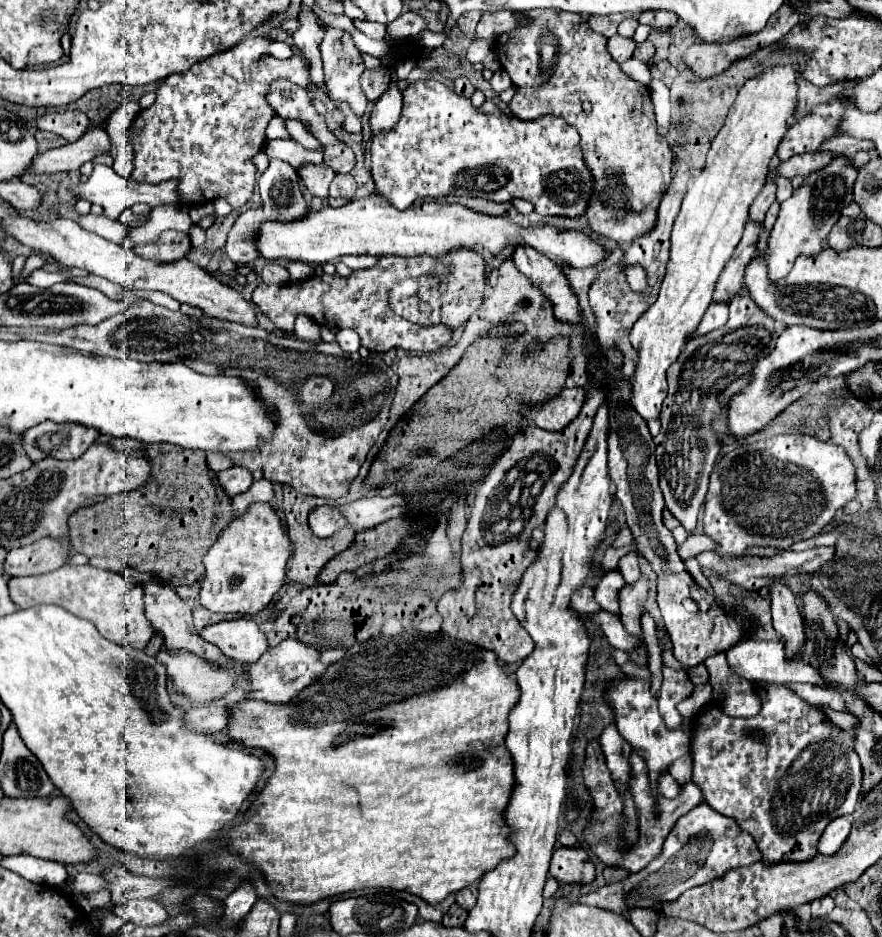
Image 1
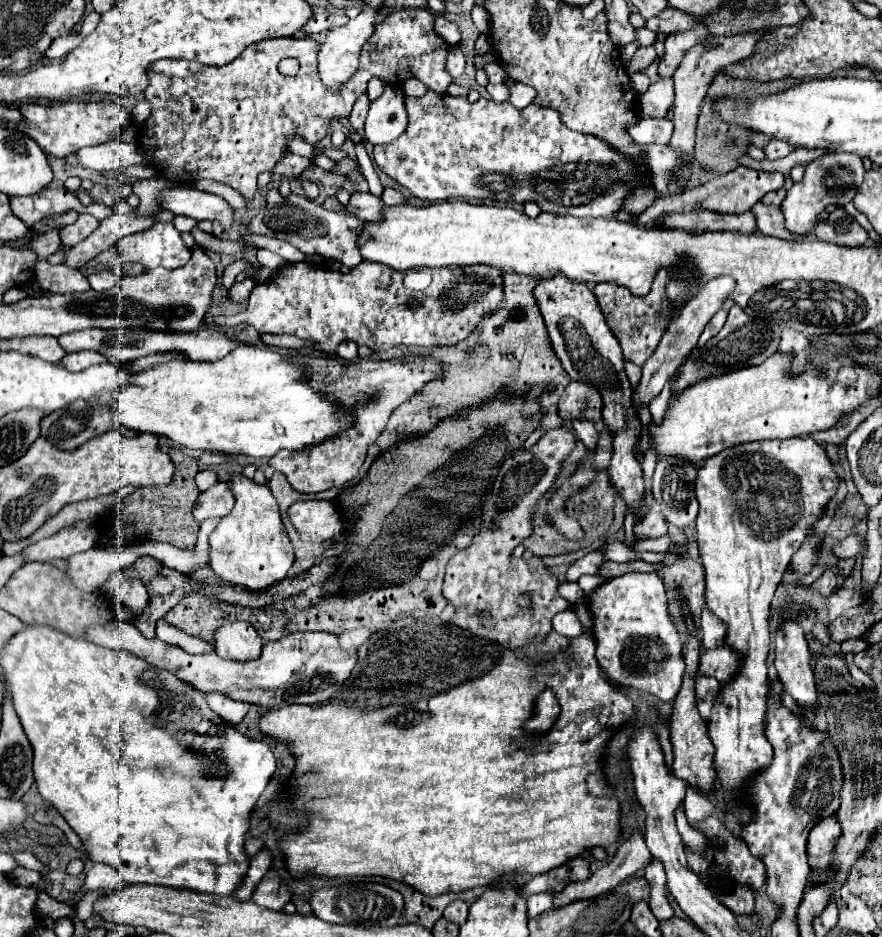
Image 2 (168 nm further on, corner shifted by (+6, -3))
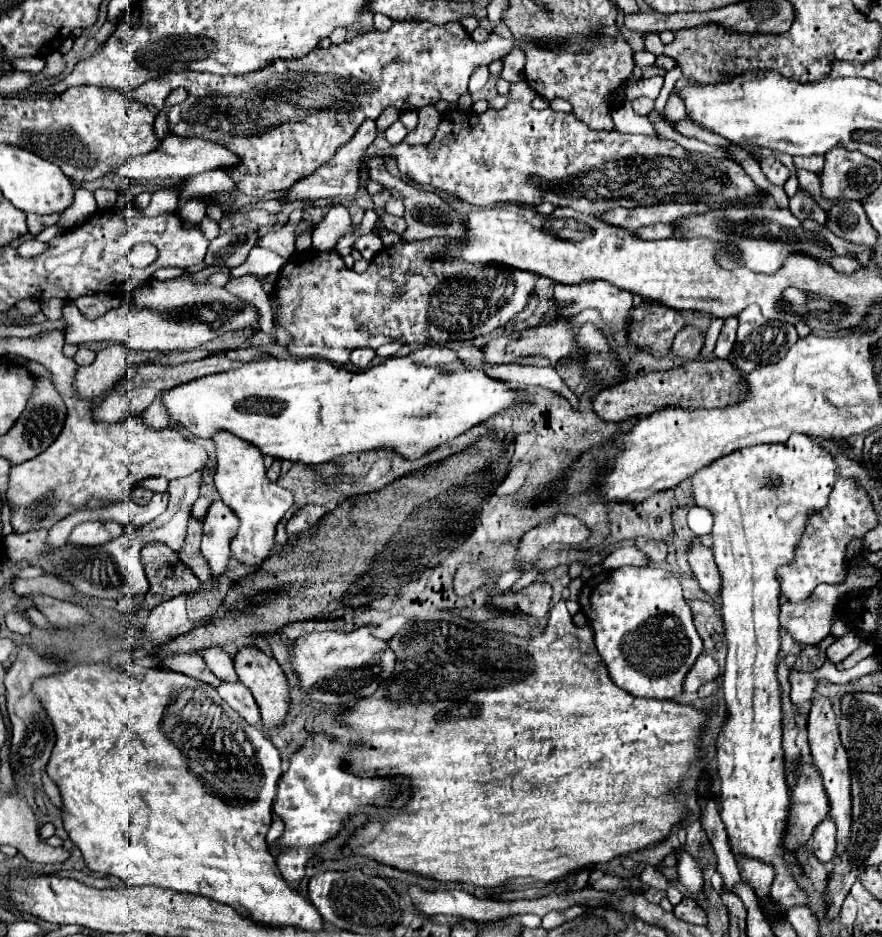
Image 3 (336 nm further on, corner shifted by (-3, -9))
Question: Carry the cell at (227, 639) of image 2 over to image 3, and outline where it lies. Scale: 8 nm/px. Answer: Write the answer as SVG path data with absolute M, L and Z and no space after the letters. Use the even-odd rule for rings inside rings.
M241 648L235 656L235 670L239 674L239 680L253 692L255 702L261 710L261 724L263 730L275 730L279 726L285 724L287 712L289 712L289 684L287 684L287 676L281 670L281 666L277 664L277 660L273 656L267 656L263 650L255 650L255 648Z

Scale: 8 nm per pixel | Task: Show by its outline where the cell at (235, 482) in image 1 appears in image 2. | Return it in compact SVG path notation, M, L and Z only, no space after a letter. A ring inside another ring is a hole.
M218 482L206 492L202 492L194 504L194 518L198 522L212 516L226 516L234 508L234 494L228 482Z

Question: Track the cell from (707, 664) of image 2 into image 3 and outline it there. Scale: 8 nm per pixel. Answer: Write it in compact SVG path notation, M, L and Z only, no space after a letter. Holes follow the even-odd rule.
M701 654L689 670L689 676L685 676L685 692L697 692L705 682L715 680L719 672L719 664L709 654Z

